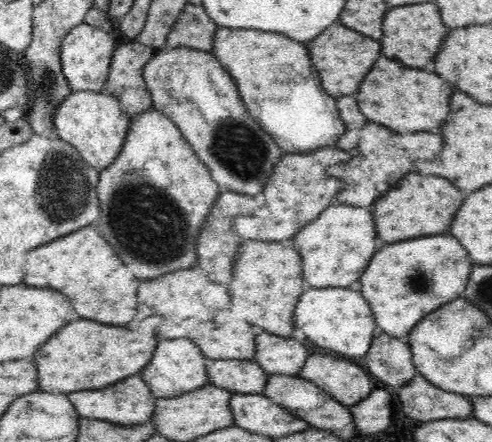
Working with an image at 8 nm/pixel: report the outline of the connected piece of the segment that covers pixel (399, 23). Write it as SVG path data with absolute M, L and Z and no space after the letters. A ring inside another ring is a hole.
M425 2L418 4L407 4L397 7L390 7L383 16L383 33L379 43L381 44L381 54L389 59L396 58L406 66L420 68L428 64L438 48L440 42L446 38L448 28L442 24L439 8L434 2Z

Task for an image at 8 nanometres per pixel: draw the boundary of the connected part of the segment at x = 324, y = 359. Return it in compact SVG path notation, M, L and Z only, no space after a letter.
M320 353L308 355L296 376L309 380L348 407L365 399L372 389L377 388L362 367Z

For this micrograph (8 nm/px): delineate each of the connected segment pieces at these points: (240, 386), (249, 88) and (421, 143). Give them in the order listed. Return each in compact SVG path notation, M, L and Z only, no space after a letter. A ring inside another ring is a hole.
M253 359L205 360L209 382L234 393L260 395L266 386L266 371Z
M217 25L211 53L234 79L246 111L264 132L276 140L276 144L285 153L297 154L322 147L338 147L338 138L342 138L342 134L346 132L346 125L340 118L337 100L324 91L318 70L311 63L309 52L303 43L283 34Z
M366 122L366 126L362 128L362 134L358 136L358 139L360 139L358 146L348 152L350 158L341 163L346 174L356 174L356 176L360 174L360 178L346 178L344 180L344 176L342 176L342 181L348 186L342 188L342 192L337 192L336 203L363 207L368 210L374 206L374 200L382 192L392 188L406 172L412 170L412 166L418 158L430 160L442 150L442 138L438 134L430 134L430 132L420 132L420 136L410 134L410 132L396 134L380 124L374 124L374 122Z

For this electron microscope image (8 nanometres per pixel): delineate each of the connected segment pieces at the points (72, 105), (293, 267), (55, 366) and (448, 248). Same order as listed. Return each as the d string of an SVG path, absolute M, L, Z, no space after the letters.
M72 91L70 96L54 112L54 128L58 137L72 145L80 156L100 172L118 156L128 136L130 115L122 112L119 101L112 95L100 91Z
M259 240L242 241L231 268L231 281L227 286L230 295L229 307L223 311L218 311L215 314L213 323L224 327L225 323L230 322L231 318L238 318L238 320L246 320L257 330L266 331L276 336L292 336L292 331L295 329L294 307L302 291L309 288L302 278L302 269L298 251L292 246L287 246L286 243Z
M82 318L65 324L31 358L37 368L40 390L54 393L94 390L138 375L150 362L158 338L152 332L134 332L128 328Z
M424 235L382 243L370 257L356 287L370 305L378 331L405 339L423 316L461 296L472 265L467 250L452 235Z

